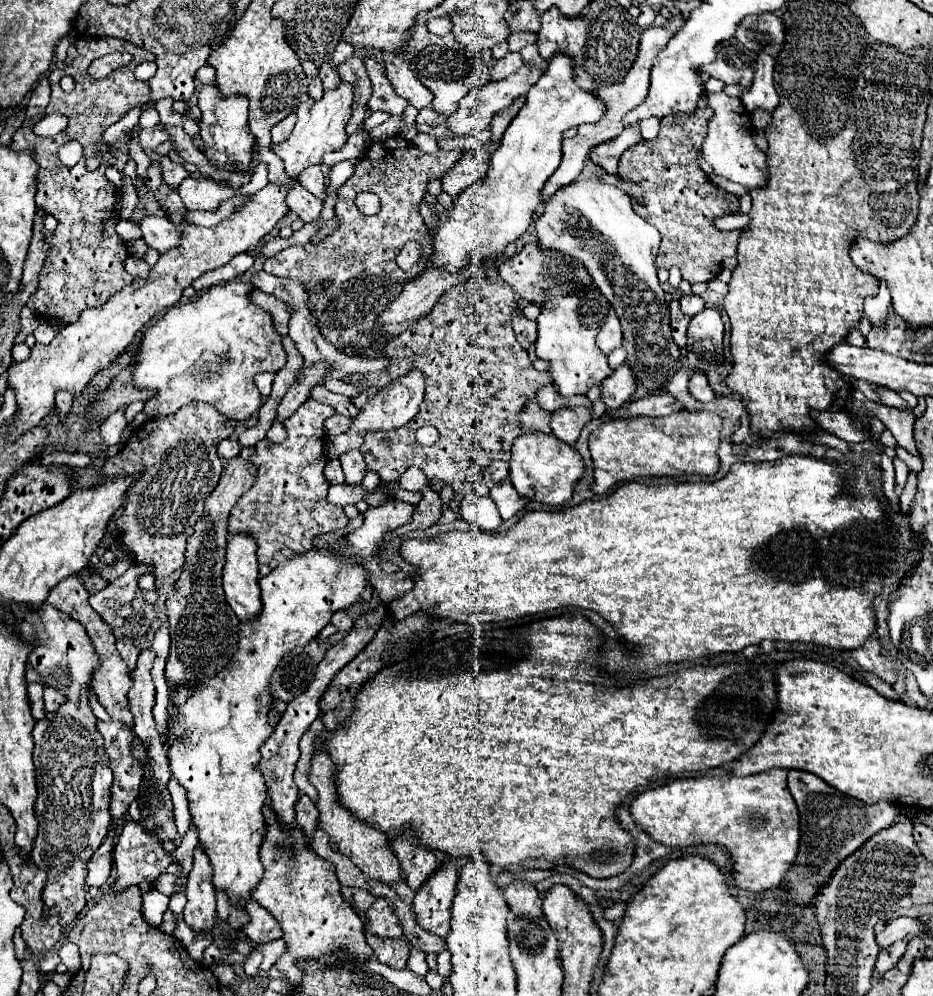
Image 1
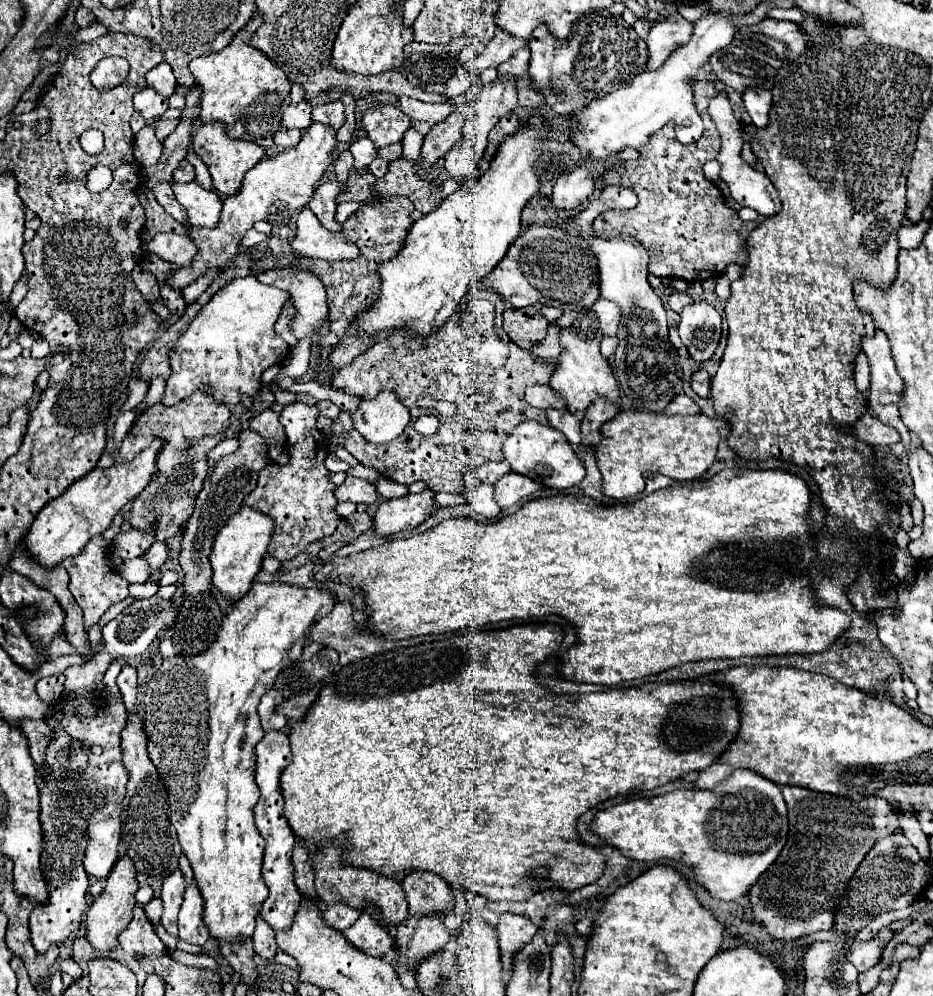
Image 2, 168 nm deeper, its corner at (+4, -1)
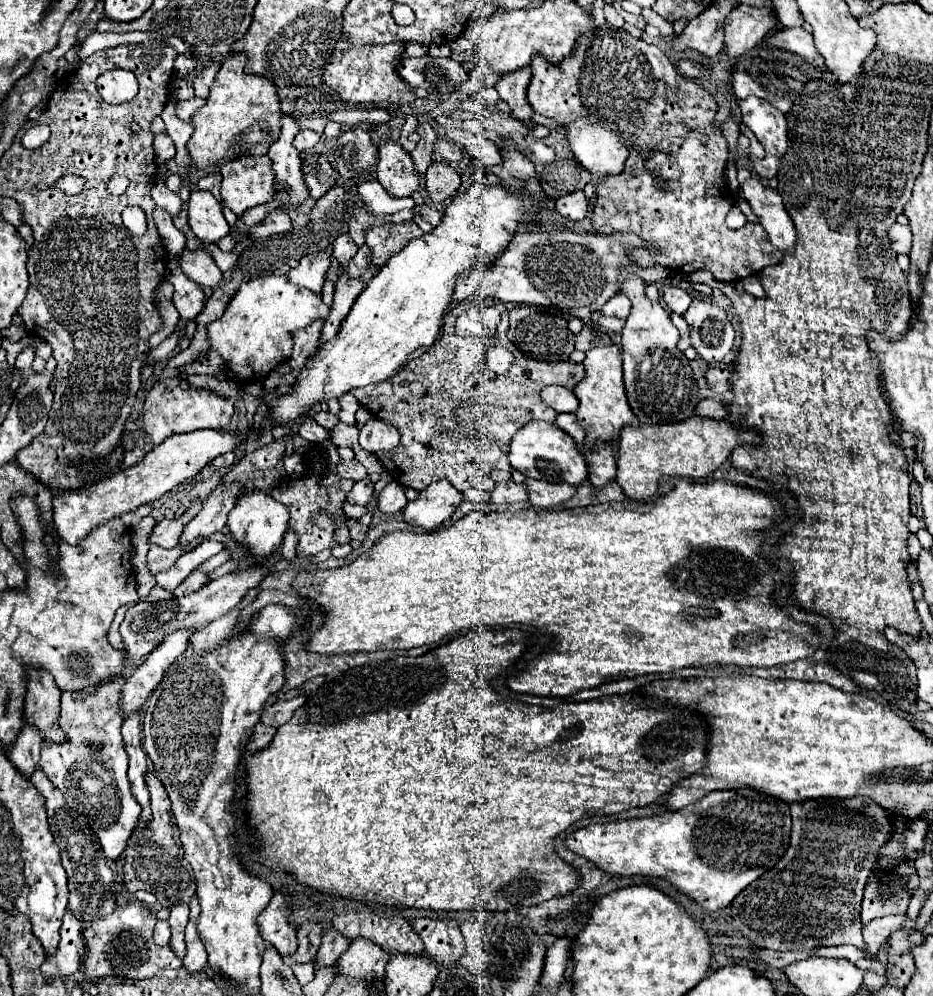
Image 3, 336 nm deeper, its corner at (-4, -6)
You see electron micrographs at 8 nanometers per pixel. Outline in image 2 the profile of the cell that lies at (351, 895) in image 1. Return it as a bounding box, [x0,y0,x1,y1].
[322,903,360,931]

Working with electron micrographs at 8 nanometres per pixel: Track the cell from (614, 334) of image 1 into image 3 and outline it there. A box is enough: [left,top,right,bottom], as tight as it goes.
[600,294,630,320]

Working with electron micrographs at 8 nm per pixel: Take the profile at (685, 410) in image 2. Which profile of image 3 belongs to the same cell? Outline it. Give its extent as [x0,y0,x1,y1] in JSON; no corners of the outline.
[696,398,726,418]

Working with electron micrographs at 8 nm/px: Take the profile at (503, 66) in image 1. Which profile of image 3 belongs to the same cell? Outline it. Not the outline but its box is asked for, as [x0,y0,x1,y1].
[434,140,463,162]

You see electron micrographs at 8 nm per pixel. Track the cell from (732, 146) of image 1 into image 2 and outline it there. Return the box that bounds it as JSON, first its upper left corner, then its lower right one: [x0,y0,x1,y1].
[708,93,780,217]

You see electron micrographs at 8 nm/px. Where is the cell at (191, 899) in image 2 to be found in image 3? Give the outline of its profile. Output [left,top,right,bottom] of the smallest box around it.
[182,918,206,972]

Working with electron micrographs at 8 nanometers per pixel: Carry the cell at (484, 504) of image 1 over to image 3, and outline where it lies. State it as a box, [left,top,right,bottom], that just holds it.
[491,482,528,504]

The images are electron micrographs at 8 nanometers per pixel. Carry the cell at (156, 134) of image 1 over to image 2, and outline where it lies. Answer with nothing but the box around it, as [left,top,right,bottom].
[156,109,180,141]

